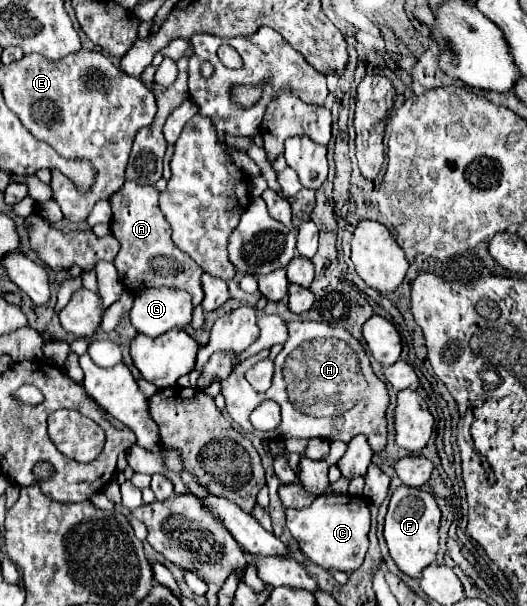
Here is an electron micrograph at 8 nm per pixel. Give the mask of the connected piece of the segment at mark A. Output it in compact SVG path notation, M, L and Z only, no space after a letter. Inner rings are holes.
M124 182L124 188L120 188L116 196L108 198L112 208L110 232L120 242L120 252L114 260L114 266L118 268L122 284L132 294L144 288L170 286L186 290L192 296L192 304L198 306L202 302L202 286L200 286L202 268L172 242L170 238L172 230L158 208L158 196L160 192L156 190L156 186L140 186L136 182Z

